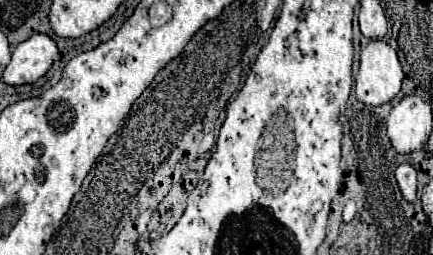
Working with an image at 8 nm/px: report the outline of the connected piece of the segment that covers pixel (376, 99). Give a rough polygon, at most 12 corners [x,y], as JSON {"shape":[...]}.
{"shape":[[386,41],[360,53],[354,81],[364,105],[392,101],[404,79]]}

